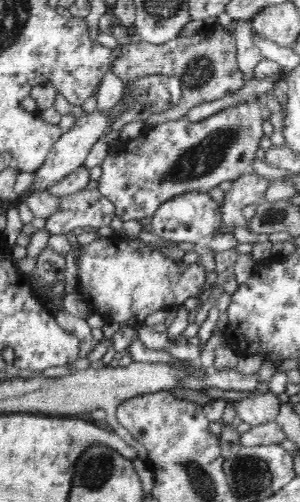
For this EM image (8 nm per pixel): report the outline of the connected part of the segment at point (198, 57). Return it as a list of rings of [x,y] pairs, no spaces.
[[[206,29],[189,37],[176,37],[162,45],[133,41],[122,46],[120,55],[111,63],[112,73],[123,82],[156,74],[177,78],[182,87],[178,106],[159,113],[156,117],[150,115],[146,124],[152,127],[157,122],[176,121],[186,116],[190,109],[201,104],[224,100],[228,94],[244,87],[246,81],[236,61],[237,49],[234,38],[234,33]]]

